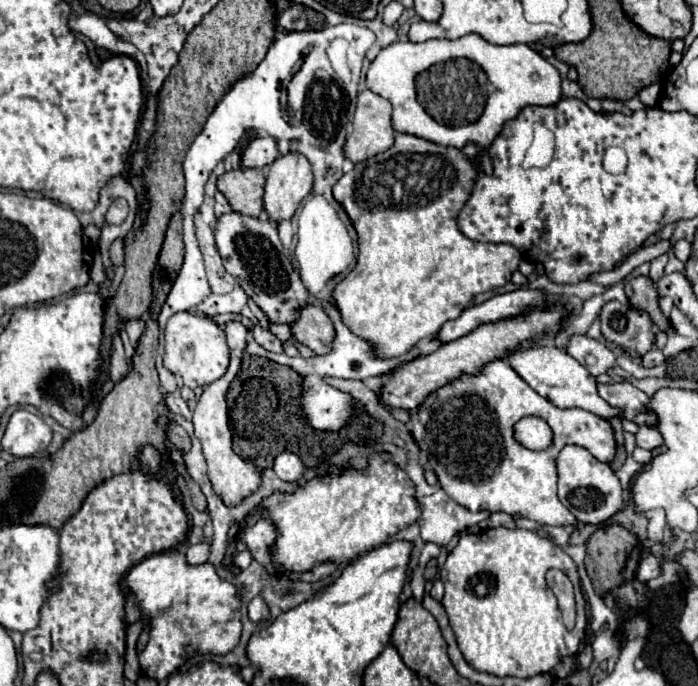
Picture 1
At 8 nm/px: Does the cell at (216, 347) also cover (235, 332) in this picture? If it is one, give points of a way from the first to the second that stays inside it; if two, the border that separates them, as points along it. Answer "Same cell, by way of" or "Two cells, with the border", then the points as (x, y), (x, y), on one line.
Two cells, with the border (204, 387), (224, 376), (228, 369), (230, 347), (227, 343), (224, 327)

